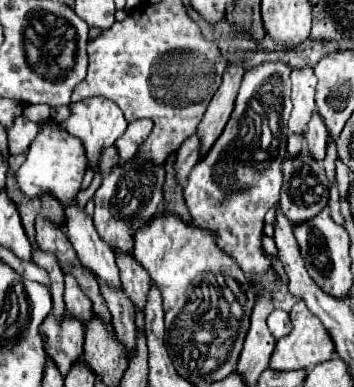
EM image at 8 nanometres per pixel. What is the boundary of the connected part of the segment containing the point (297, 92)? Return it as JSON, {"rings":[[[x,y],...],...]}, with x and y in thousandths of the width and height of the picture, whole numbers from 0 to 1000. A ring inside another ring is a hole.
{"rings":[[[876,168],[825,178],[825,297],[819,297],[819,339],[825,344],[864,344],[864,318],[876,297],[893,287],[887,276],[887,230],[893,230],[893,194]]]}

